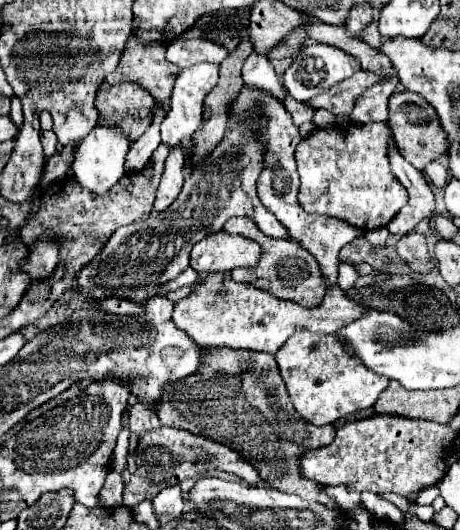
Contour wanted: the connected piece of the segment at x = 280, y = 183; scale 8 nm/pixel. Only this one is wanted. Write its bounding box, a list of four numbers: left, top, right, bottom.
[230,88,362,288]

